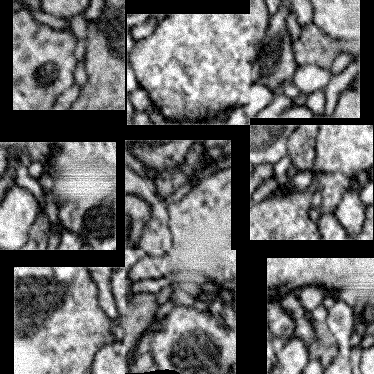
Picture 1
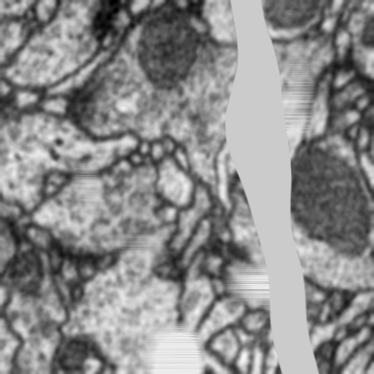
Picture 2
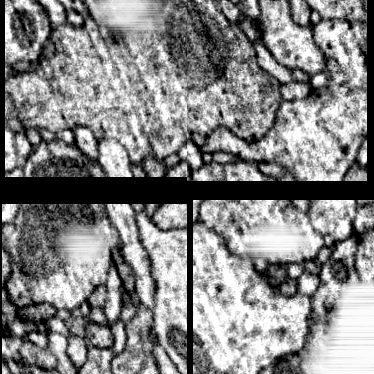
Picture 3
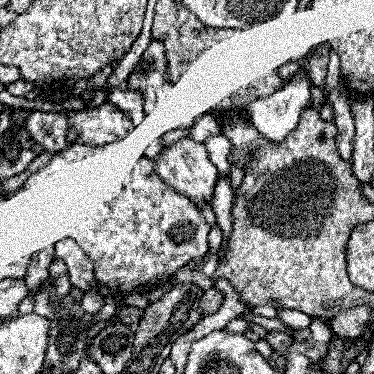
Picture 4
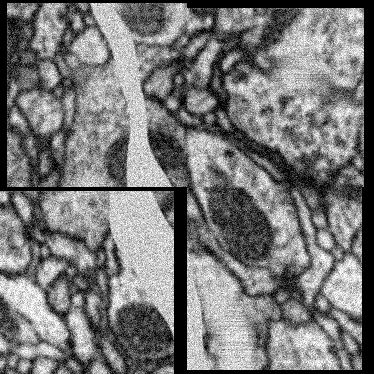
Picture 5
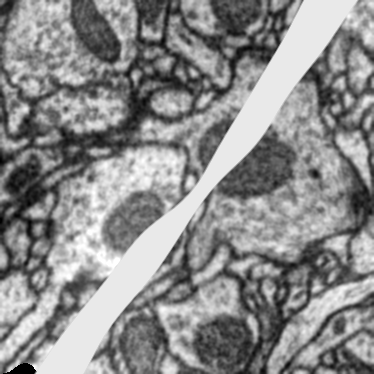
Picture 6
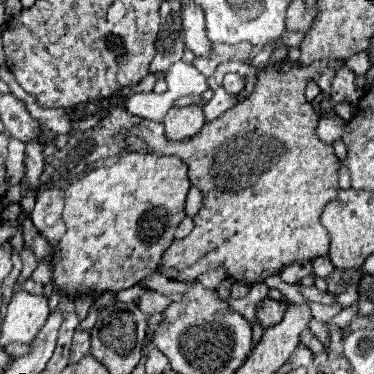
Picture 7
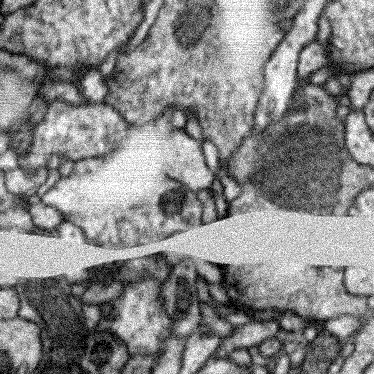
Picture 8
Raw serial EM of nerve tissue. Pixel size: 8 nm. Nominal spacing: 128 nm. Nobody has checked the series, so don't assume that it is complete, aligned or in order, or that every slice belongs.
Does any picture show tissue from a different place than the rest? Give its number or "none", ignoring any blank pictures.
none

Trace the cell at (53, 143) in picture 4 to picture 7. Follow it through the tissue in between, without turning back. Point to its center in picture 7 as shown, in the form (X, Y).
(14, 114)

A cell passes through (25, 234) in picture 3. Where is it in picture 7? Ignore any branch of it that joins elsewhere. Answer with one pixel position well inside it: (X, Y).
(265, 176)

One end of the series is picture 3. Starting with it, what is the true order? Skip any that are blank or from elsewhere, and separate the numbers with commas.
3, 2, 8, 4, 1, 7, 6, 5

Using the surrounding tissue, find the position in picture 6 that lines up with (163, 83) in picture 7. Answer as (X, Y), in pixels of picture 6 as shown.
(146, 73)

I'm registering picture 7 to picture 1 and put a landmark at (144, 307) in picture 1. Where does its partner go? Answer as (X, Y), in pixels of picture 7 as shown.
(158, 307)

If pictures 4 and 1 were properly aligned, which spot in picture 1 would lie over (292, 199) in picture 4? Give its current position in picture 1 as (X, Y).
(43, 319)

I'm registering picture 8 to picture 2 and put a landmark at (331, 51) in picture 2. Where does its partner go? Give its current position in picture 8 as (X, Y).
(312, 42)

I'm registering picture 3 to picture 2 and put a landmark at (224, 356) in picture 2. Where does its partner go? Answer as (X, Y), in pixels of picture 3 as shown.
(131, 369)

